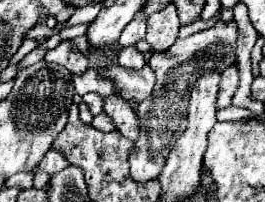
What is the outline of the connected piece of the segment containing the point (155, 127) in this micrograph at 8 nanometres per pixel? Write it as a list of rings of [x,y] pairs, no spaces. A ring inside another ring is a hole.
[[[218,20],[212,28],[192,34],[186,40],[176,40],[168,54],[154,52],[148,60],[152,70],[156,72],[156,90],[152,98],[142,102],[140,118],[140,138],[136,140],[136,154],[130,158],[130,178],[138,184],[150,182],[160,174],[160,166],[168,150],[172,150],[172,142],[176,134],[186,126],[186,112],[188,112],[188,98],[194,82],[202,76],[202,72],[224,72],[228,66],[236,62],[236,40],[238,40],[238,24],[236,20],[224,22]]]

